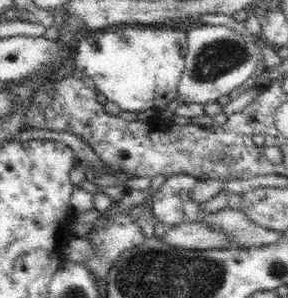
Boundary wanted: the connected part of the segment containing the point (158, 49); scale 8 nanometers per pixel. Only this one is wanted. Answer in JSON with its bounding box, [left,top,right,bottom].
[75,25,187,114]

